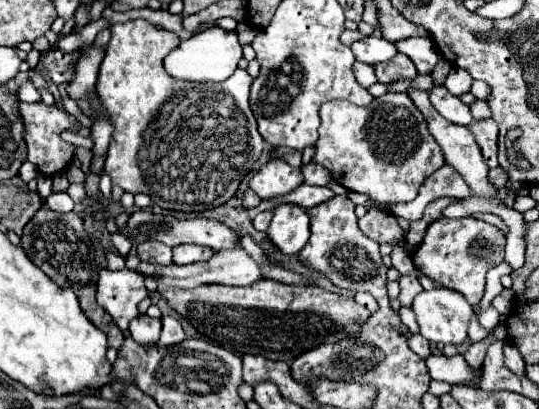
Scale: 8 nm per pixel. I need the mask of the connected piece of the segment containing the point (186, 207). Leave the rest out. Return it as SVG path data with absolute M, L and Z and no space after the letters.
M136 19L136 21L128 21L128 23L116 23L110 25L110 41L106 47L106 57L100 65L100 73L98 73L98 81L96 81L96 95L104 107L104 111L108 113L112 125L114 125L114 133L112 133L112 141L108 147L108 157L104 163L104 173L110 175L114 185L120 185L124 191L130 193L146 193L158 207L162 209L170 209L170 211L184 211L184 213L202 213L206 209L214 209L218 205L224 205L230 197L234 197L234 193L238 191L240 181L250 173L254 161L260 157L262 147L264 147L264 139L260 137L258 129L256 129L256 121L254 115L250 111L248 105L248 95L250 95L250 85L252 85L252 77L244 71L244 69L236 69L226 81L222 83L202 83L198 87L186 87L184 81L174 79L174 77L162 77L162 61L164 57L176 47L180 45L180 37L172 31L162 31L158 27L154 27L152 23L144 21L144 19Z

